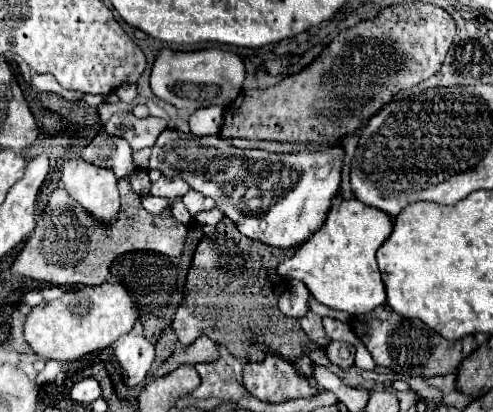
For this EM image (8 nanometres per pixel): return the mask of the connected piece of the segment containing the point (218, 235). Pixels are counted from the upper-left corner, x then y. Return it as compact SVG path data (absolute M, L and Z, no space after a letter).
M224 218L212 236L204 236L194 252L192 266L188 270L186 278L186 290L184 298L176 310L176 316L172 320L172 328L180 340L182 346L190 346L198 336L208 336L214 342L226 346L230 354L234 356L248 356L250 360L262 362L264 352L274 352L282 356L288 362L294 362L300 354L302 348L316 348L314 342L310 342L300 328L296 318L288 318L278 310L278 298L286 290L284 278L276 272L276 266L290 258L296 250L280 250L272 248L260 240L250 240L248 236L242 236L238 228L234 228L234 222L230 218Z

